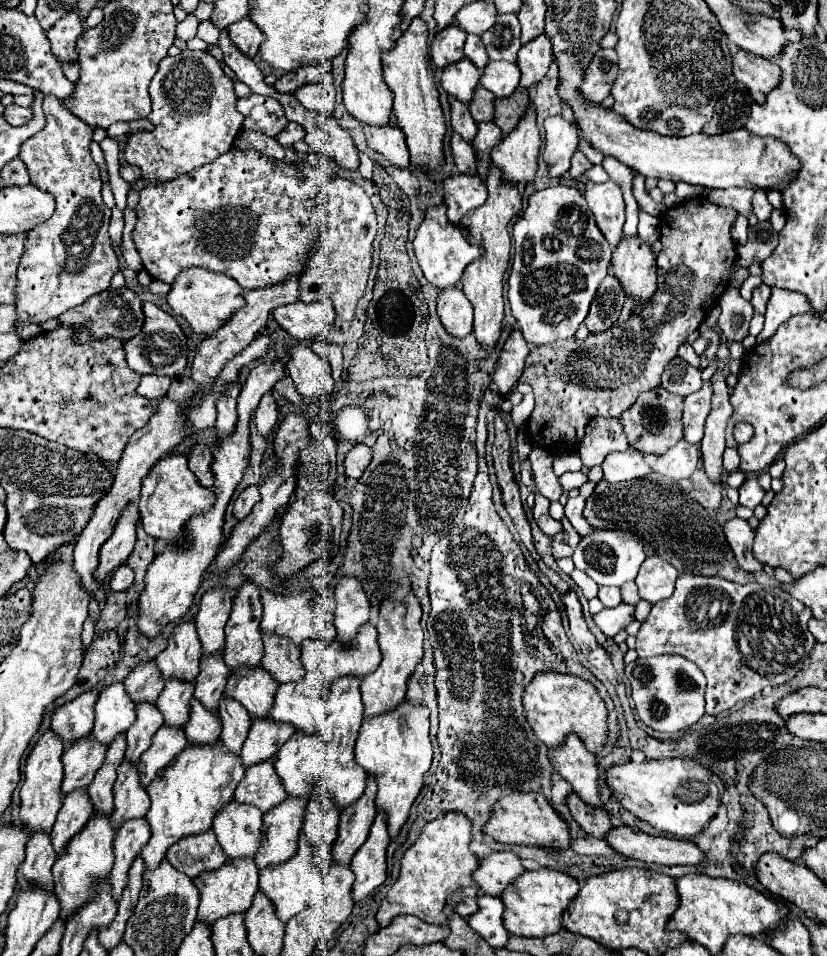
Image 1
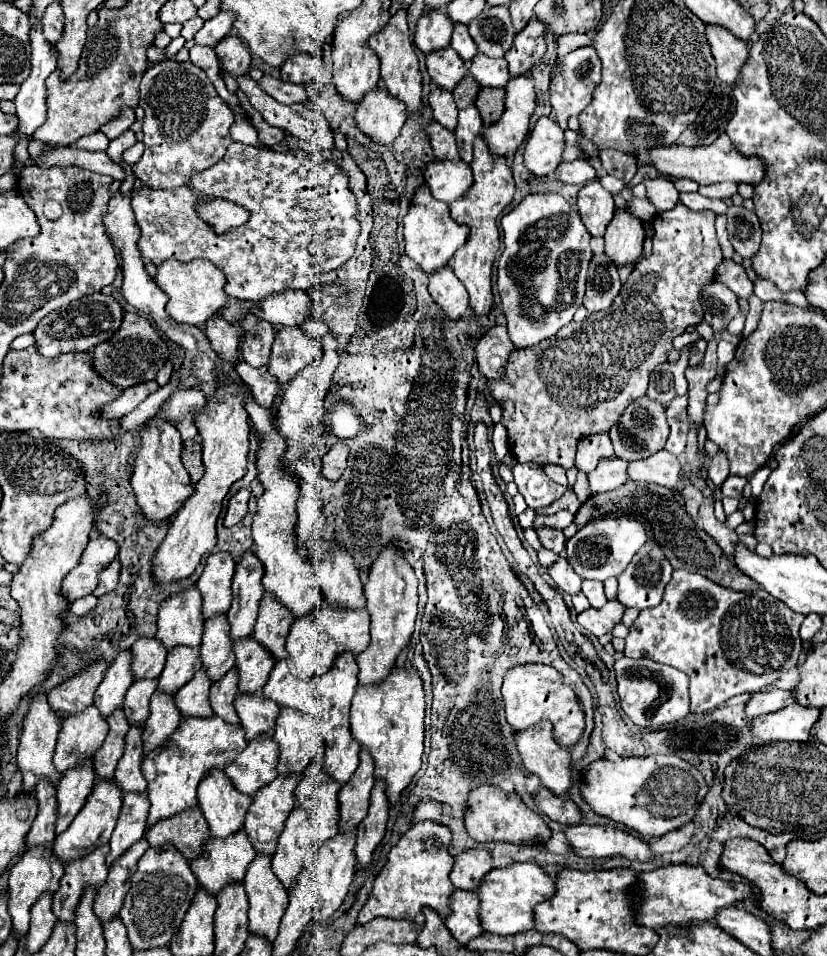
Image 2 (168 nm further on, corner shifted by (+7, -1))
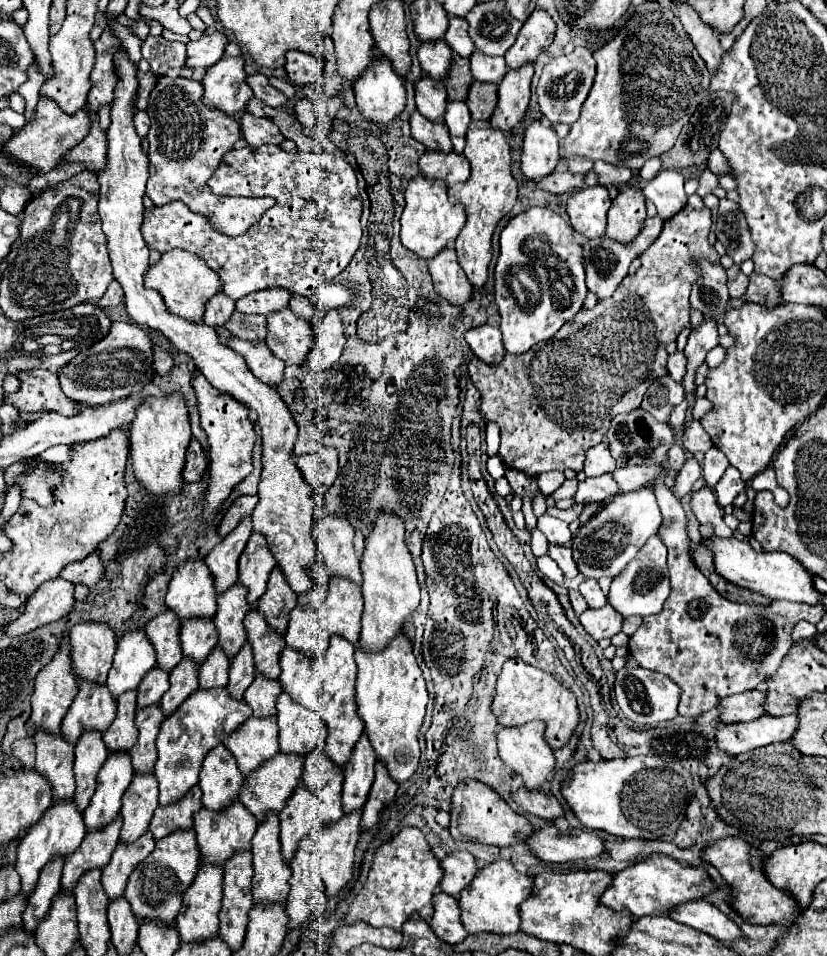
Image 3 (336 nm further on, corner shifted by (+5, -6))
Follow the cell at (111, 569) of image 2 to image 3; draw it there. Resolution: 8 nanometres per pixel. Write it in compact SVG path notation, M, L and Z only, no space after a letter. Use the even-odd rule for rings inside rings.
M94 552L94 554L90 554L88 558L84 558L82 562L68 564L68 566L62 570L60 578L70 580L70 582L74 582L74 584L84 584L84 586L88 586L88 588L92 590L92 588L98 586L98 582L102 580L102 574L104 574L104 570L102 570L100 554Z

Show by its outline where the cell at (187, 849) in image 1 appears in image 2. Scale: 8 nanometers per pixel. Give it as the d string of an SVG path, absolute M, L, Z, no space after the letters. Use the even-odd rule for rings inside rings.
M198 805L184 813L178 813L176 817L158 821L146 831L146 839L152 847L160 847L162 843L174 843L188 861L200 857L198 853L202 851L202 845L208 837L208 825Z

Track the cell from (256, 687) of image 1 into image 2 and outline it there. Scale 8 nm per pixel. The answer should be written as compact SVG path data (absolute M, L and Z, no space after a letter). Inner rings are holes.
M244 637L234 643L236 667L240 673L240 693L256 693L268 681L276 665L270 651L266 651L254 637Z

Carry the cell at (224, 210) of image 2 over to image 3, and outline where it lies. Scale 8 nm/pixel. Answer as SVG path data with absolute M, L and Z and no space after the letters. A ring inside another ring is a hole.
M160 76L148 96L150 132L148 132L148 160L150 178L146 194L154 206L180 200L196 214L208 218L208 222L226 236L240 236L250 226L258 224L262 214L274 204L272 198L230 198L212 194L208 180L220 166L226 152L230 152L240 140L240 124L228 114L218 114L202 102L202 84L190 78Z

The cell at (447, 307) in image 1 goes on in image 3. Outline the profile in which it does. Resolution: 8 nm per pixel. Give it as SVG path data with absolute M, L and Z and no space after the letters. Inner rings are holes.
M442 250L430 260L430 276L438 296L446 298L452 306L464 306L472 298L472 284L464 270L458 266L454 250Z

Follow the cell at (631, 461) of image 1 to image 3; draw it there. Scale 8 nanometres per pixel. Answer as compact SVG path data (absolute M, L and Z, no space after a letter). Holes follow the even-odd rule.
M602 474L596 478L586 478L584 482L578 484L578 492L576 492L576 502L582 504L592 504L592 502L604 502L612 496L616 496L618 484L614 482L612 474Z

